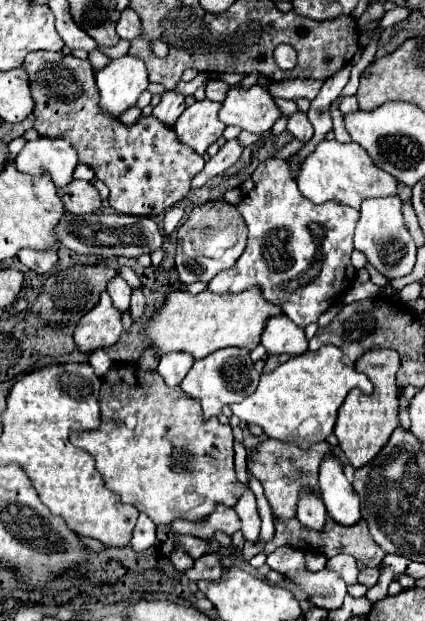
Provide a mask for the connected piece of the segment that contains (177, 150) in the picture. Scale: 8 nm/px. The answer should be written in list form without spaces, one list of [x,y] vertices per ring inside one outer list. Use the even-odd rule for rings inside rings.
[[[39,50],[31,52],[25,58],[23,66],[29,72],[33,100],[37,100],[37,108],[33,112],[37,116],[35,130],[47,138],[69,140],[79,154],[79,162],[93,168],[95,176],[99,178],[91,182],[99,190],[103,204],[107,204],[109,198],[111,208],[119,214],[163,214],[167,208],[181,202],[189,194],[191,186],[199,188],[207,180],[229,170],[239,160],[245,148],[239,140],[231,140],[205,164],[203,156],[193,152],[193,148],[181,144],[175,130],[165,128],[155,116],[143,116],[135,126],[127,128],[119,120],[101,114],[95,76],[89,60],[81,60],[71,54],[65,56],[63,52]]]

